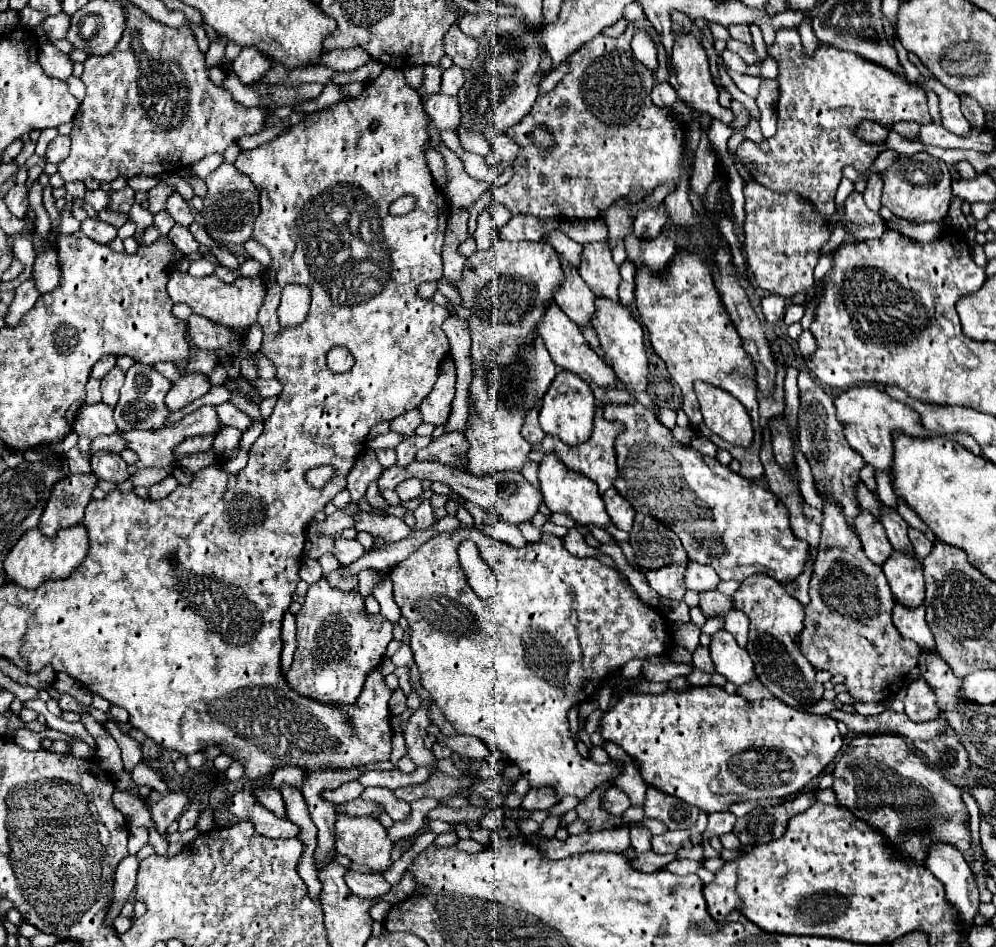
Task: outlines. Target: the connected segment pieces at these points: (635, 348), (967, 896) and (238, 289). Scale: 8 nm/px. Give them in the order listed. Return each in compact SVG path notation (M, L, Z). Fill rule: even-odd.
M597 298L595 306L597 306L597 312L593 316L593 328L597 330L605 358L611 362L611 366L615 368L615 374L619 376L619 380L625 384L629 392L645 392L649 362L647 362L647 350L643 342L643 328L631 316L631 312L621 304Z
M935 842L925 852L925 864L943 882L949 904L959 910L959 918L969 930L979 908L979 890L963 854L951 844Z
M173 270L169 284L167 284L167 292L169 292L169 298L173 300L173 304L185 302L195 314L205 316L217 324L223 324L229 330L233 330L237 336L241 336L257 320L257 310L265 298L265 284L263 284L261 276L257 276L257 278L239 276L233 284L227 284L221 278L217 278L215 274L195 278L191 274Z

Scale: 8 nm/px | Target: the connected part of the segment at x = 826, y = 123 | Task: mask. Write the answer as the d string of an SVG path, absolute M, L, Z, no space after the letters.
M783 28L775 38L775 44L767 48L767 54L779 62L779 102L777 102L777 134L767 138L763 144L743 142L737 152L743 162L755 164L753 176L765 188L773 192L799 192L803 198L809 198L825 220L835 212L835 192L841 182L843 166L851 164L857 172L865 172L879 152L869 152L869 144L855 136L855 126L861 120L873 120L885 126L891 126L899 120L913 120L919 124L929 124L931 116L927 110L927 94L921 86L907 80L901 72L891 72L881 64L871 64L863 60L863 56L855 56L855 52L837 50L829 44L821 44L813 58L801 54L801 40L797 30Z

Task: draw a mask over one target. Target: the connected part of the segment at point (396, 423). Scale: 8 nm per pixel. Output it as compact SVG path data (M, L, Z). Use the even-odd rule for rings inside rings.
M415 408L415 410L409 410L409 412L405 412L405 414L401 414L401 416L397 416L393 422L391 422L391 430L393 432L399 432L401 436L413 436L415 434L415 428L421 424L423 420L421 420L421 414L419 414L419 410Z

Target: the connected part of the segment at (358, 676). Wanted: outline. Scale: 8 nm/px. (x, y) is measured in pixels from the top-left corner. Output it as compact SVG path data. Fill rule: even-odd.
M327 580L309 586L297 618L297 650L285 678L301 696L321 702L355 704L365 676L383 660L387 644L393 640L393 624L381 614L367 614L363 596L357 592L339 592Z

